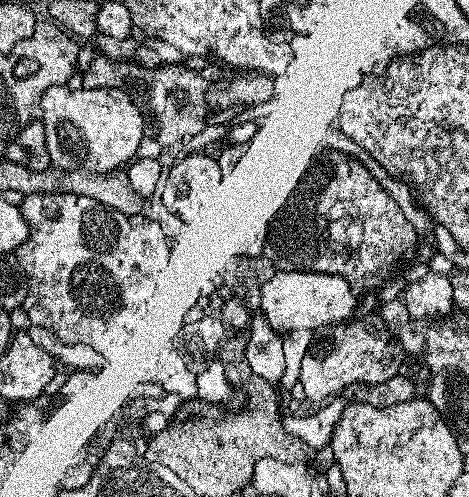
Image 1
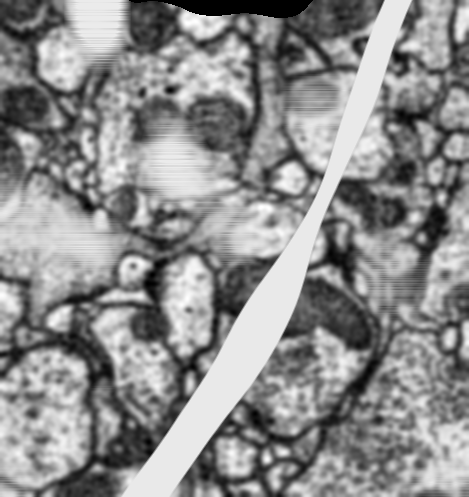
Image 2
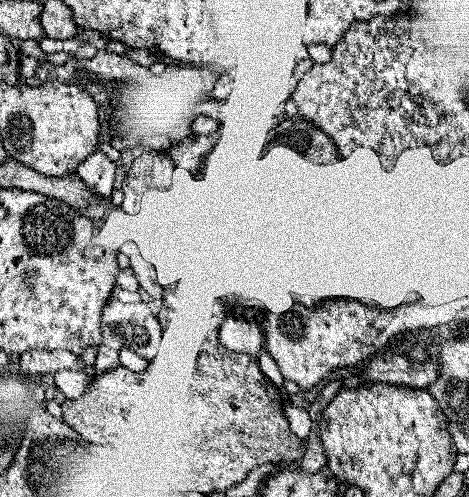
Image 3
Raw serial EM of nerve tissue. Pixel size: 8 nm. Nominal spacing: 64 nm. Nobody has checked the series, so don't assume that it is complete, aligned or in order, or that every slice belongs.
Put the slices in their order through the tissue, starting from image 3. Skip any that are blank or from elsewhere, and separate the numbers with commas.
3, 2, 1

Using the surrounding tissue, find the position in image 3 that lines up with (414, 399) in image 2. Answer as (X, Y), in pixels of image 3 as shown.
(367, 102)

